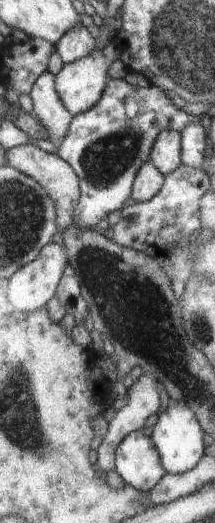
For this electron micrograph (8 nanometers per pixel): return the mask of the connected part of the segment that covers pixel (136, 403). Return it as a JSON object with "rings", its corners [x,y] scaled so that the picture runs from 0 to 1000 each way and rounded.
{"rings":[[[674,715],[628,728],[600,744],[595,769],[553,784],[516,807],[502,809],[498,828],[447,859],[447,889],[479,904],[535,899],[535,864],[544,853],[586,832],[670,816],[688,797],[740,786],[735,732]]]}

